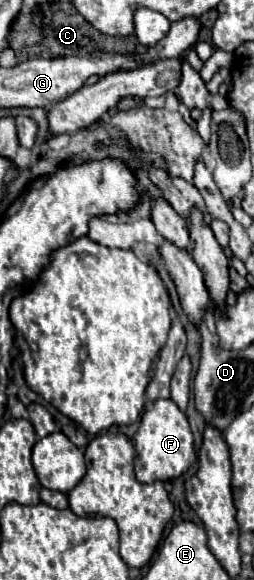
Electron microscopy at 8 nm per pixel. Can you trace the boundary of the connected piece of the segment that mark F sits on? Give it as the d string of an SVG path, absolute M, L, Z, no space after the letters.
M155 400L141 418L139 430L135 434L135 476L139 482L151 484L155 480L167 482L193 466L195 450L193 450L193 434L185 414L171 400Z

